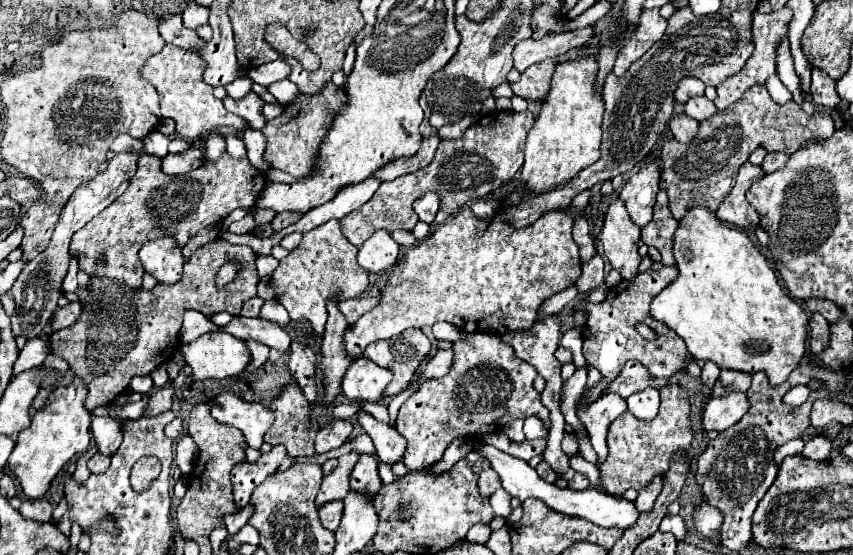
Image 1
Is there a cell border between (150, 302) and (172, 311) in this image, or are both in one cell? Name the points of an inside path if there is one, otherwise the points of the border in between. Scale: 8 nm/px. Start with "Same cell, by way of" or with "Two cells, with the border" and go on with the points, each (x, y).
Same cell, by way of (160, 313)

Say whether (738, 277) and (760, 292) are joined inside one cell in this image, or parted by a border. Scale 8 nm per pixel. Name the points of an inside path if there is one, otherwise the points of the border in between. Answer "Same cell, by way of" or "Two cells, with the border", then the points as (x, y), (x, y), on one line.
Same cell, by way of (752, 279)

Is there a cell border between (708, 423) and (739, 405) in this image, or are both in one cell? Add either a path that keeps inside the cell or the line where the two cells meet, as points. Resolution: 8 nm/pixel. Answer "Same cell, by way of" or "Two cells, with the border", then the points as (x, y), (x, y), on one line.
Same cell, by way of (719, 409)

